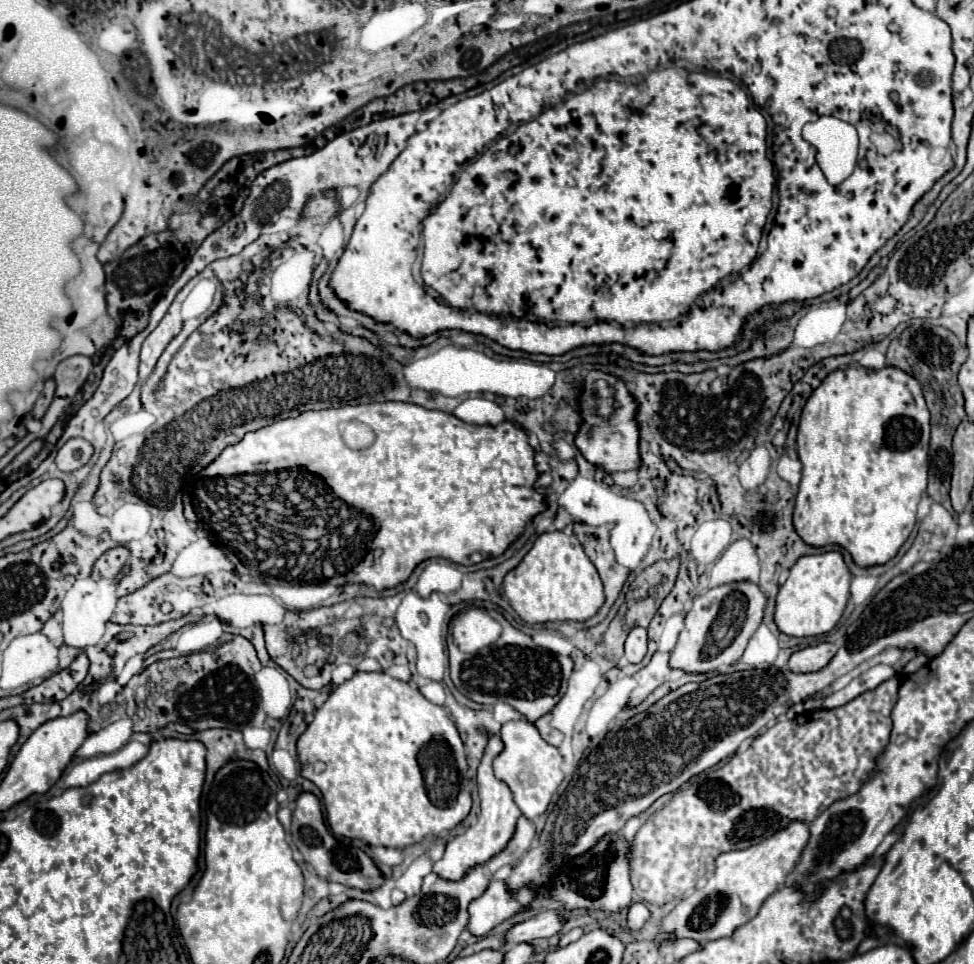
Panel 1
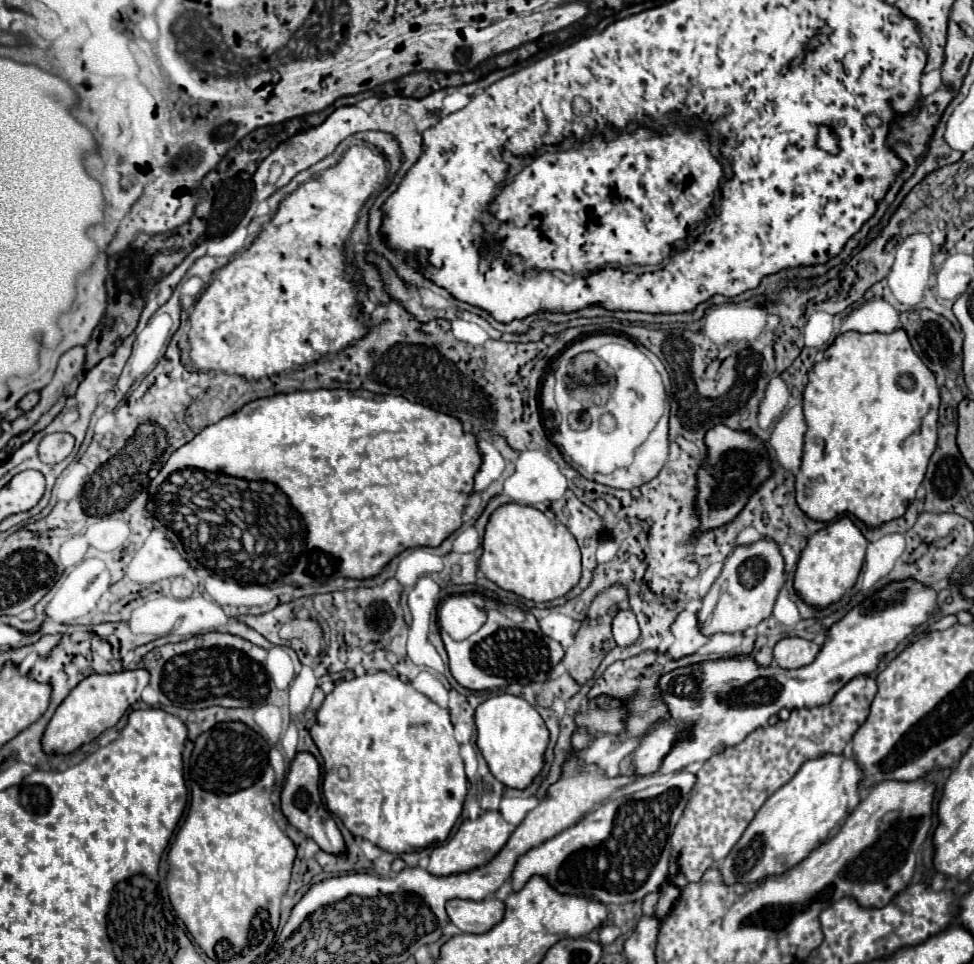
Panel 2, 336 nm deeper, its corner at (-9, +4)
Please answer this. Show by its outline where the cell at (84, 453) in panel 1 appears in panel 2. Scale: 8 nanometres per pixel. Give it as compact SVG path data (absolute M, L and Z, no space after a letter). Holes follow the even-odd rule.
M58 432L58 434L44 436L44 440L40 442L40 448L38 448L38 454L40 454L42 462L58 464L64 458L68 458L72 450L74 450L74 436L66 434L66 432Z

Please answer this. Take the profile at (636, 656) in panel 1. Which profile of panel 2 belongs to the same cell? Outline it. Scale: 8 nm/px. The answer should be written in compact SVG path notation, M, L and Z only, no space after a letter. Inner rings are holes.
M632 610L618 612L612 624L612 632L618 646L632 646L640 638L640 628L638 628L638 620L634 612Z

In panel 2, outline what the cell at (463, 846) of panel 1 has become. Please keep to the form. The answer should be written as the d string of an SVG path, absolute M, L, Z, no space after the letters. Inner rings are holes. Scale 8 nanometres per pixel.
M484 812L478 820L466 820L458 828L458 832L446 840L444 844L436 846L430 854L430 866L426 868L430 874L436 876L450 876L450 874L462 874L476 870L484 864L488 864L508 842L510 834L514 832L514 824L508 824L500 812Z

